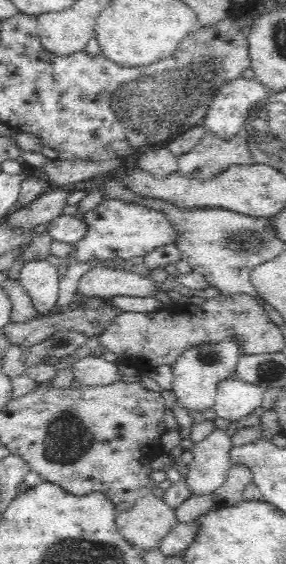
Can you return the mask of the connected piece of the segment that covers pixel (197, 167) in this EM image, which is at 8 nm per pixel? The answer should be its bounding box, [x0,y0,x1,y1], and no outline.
[178,127,255,181]

